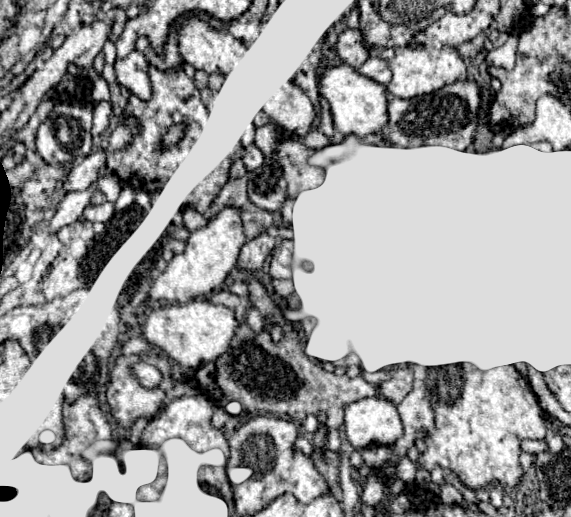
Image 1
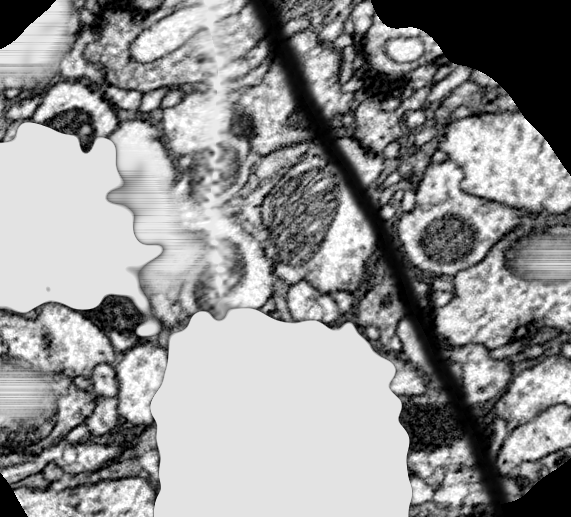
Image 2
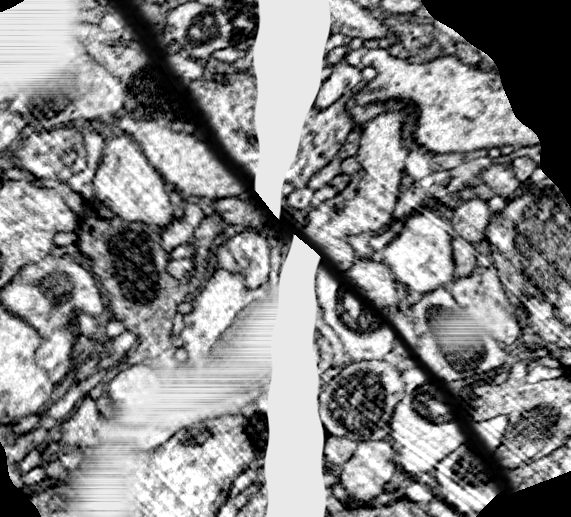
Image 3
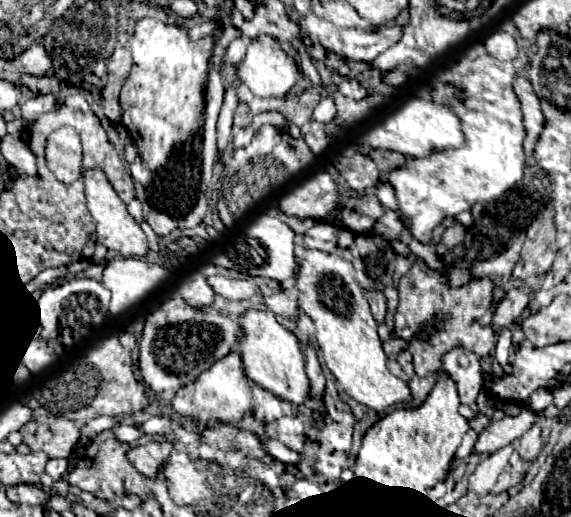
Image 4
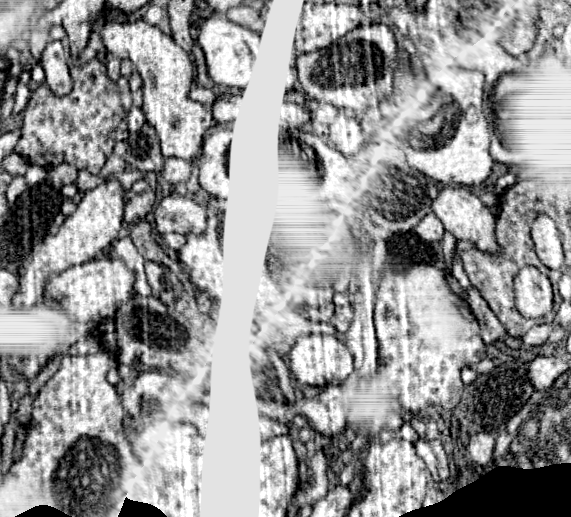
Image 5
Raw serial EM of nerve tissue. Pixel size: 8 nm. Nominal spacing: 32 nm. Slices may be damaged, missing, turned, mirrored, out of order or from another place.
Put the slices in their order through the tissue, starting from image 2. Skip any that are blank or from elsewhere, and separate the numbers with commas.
2, 1, 3, 5, 4

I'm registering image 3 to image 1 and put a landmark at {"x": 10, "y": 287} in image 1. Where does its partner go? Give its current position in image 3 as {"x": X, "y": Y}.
{"x": 95, "y": 19}

